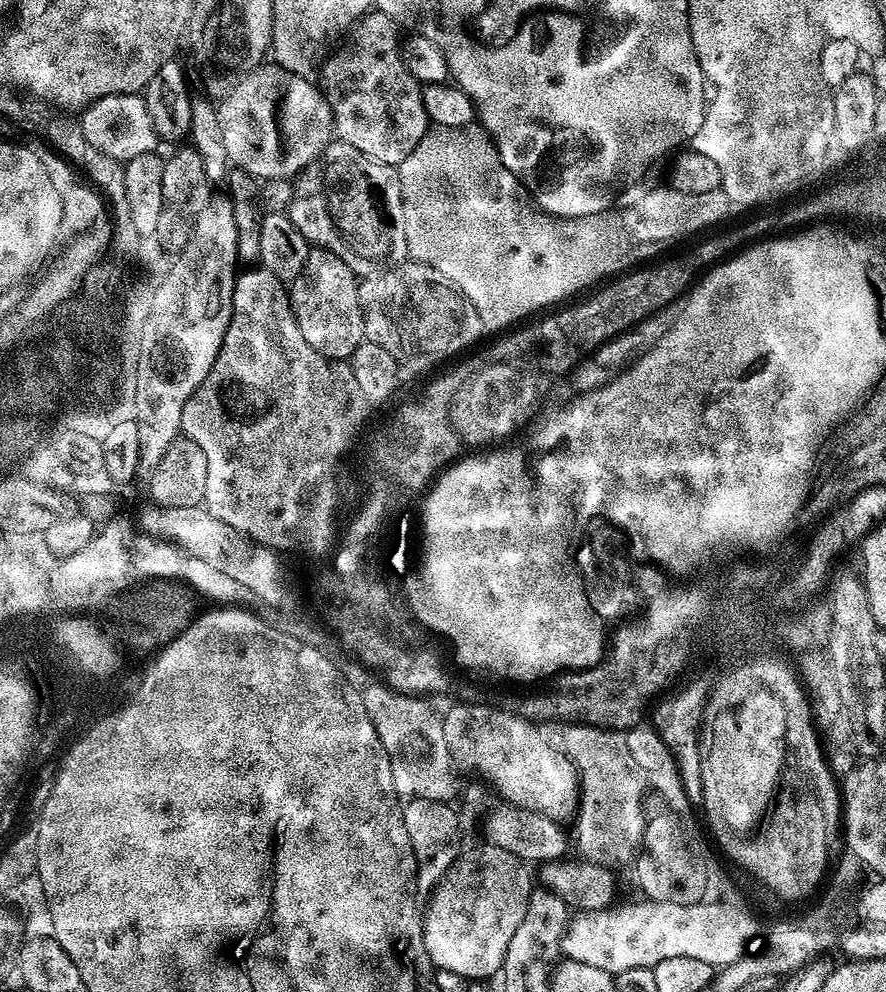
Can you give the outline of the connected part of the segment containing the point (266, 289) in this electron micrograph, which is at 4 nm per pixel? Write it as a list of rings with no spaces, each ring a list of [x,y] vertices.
[[[263,266],[243,271],[236,278],[232,295],[232,317],[226,330],[226,338],[222,338],[222,350],[218,350],[218,358],[214,358],[214,366],[210,374],[206,374],[202,386],[198,386],[198,390],[190,394],[186,406],[182,406],[181,433],[187,439],[193,440],[198,450],[202,450],[202,454],[206,454],[206,494],[203,507],[207,508],[210,514],[214,514],[214,518],[226,522],[226,526],[234,526],[234,530],[238,530],[243,536],[260,536],[260,544],[263,540],[268,540],[272,532],[288,528],[288,524],[292,524],[292,516],[296,516],[296,496],[300,496],[300,488],[304,488],[304,484],[308,484],[308,480],[312,480],[312,476],[316,476],[316,472],[320,472],[320,468],[324,468],[328,460],[337,463],[344,447],[351,442],[356,427],[364,420],[364,408],[366,409],[366,401],[362,390],[358,390],[351,363],[328,360],[318,354],[318,350],[314,350],[314,346],[310,346],[306,338],[302,338],[302,330],[298,330],[298,322],[292,313],[292,298],[285,281],[270,274]]]

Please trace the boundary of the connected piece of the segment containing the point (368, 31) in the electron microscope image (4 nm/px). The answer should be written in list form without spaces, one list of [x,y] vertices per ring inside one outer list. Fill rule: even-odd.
[[[369,10],[352,25],[350,35],[343,41],[345,44],[341,43],[335,50],[329,51],[318,69],[318,87],[332,111],[335,139],[362,150],[362,154],[378,162],[397,166],[404,161],[406,154],[410,154],[410,150],[414,150],[414,146],[418,146],[418,142],[422,142],[430,127],[426,106],[422,106],[422,85],[406,66],[399,31],[401,29],[396,21],[386,13]]]

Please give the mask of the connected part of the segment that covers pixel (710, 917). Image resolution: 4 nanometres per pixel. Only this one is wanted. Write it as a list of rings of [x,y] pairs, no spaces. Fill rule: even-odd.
[[[640,898],[637,904],[616,907],[609,906],[597,912],[577,911],[569,919],[560,939],[561,953],[574,962],[586,962],[586,966],[598,966],[598,970],[613,974],[635,968],[652,969],[665,958],[698,958],[701,962],[710,962],[713,970],[719,970],[743,956],[757,939],[755,918],[746,909],[734,908],[731,903],[675,904]]]

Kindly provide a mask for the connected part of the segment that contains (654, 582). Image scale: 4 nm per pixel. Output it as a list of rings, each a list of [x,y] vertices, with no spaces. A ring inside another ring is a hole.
[[[592,516],[591,522],[587,524],[583,535],[583,542],[576,549],[576,567],[583,578],[584,593],[591,608],[595,610],[600,619],[606,622],[620,620],[628,614],[629,611],[638,610],[639,607],[646,606],[658,594],[658,576],[652,570],[646,570],[642,564],[637,561],[634,564],[622,562],[622,566],[616,566],[616,578],[614,574],[614,564],[596,564],[596,556],[610,556],[610,550],[614,550],[618,545],[619,532],[611,528],[607,522],[607,517]]]

